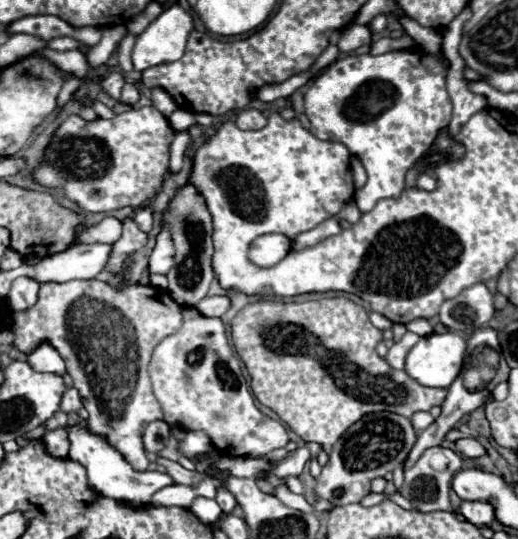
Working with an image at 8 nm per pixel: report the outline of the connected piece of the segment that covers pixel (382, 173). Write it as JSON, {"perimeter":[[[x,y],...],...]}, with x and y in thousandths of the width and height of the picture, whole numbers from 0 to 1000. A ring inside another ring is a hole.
{"perimeter":[[[797,83],[797,91],[770,91],[770,95],[755,95],[755,98],[739,98],[739,102],[674,102],[674,106],[658,106],[651,109],[647,117],[639,117],[631,124],[631,132],[612,143],[608,150],[600,150],[593,173],[589,173],[589,213],[597,217],[597,224],[604,224],[604,239],[600,247],[608,247],[612,258],[624,258],[624,262],[654,262],[662,265],[676,284],[689,288],[705,310],[708,319],[708,338],[705,345],[685,354],[683,369],[695,391],[707,395],[722,386],[732,369],[739,365],[753,365],[766,369],[774,362],[774,354],[782,351],[782,321],[801,306],[805,295],[813,295],[813,288],[824,284],[828,269],[836,265],[844,243],[851,236],[859,236],[867,224],[871,224],[871,184],[863,176],[863,165],[859,165],[859,143],[863,143],[863,124],[855,121],[855,106],[844,106],[828,95],[820,95],[813,83]]]}

